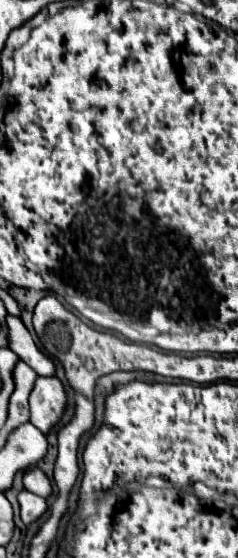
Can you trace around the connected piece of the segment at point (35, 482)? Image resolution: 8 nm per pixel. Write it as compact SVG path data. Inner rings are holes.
M32 466L24 472L24 488L42 496L42 498L48 498L52 494L52 486L50 486L50 480L46 478L46 474L38 468L38 466Z

